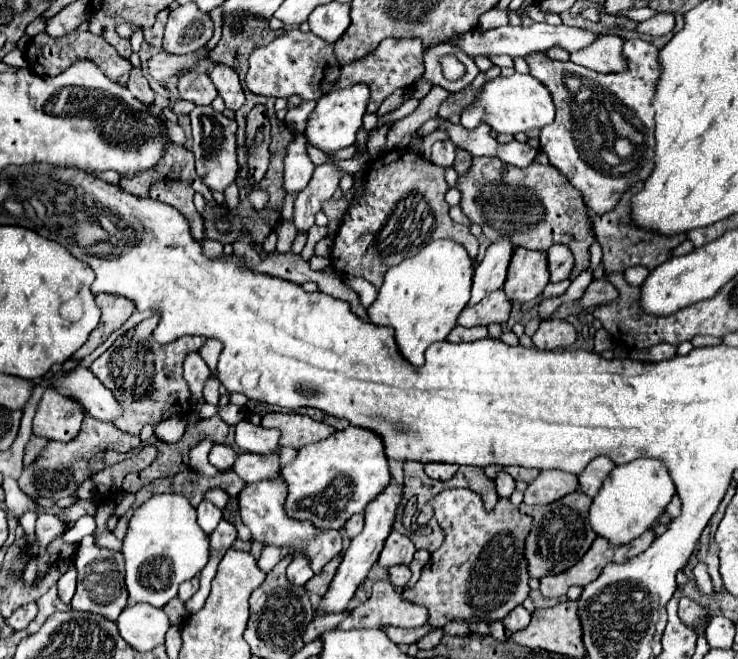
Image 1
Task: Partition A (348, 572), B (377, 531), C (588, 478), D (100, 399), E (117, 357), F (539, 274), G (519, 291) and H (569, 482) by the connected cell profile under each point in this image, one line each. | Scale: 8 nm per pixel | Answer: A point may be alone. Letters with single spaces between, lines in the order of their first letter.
A B
C
D
E
F G
H

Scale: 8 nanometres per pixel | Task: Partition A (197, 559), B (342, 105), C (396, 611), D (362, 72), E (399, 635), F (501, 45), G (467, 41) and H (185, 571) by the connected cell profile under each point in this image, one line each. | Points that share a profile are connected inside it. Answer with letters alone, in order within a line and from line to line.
A H
B
C
D
E
F G

